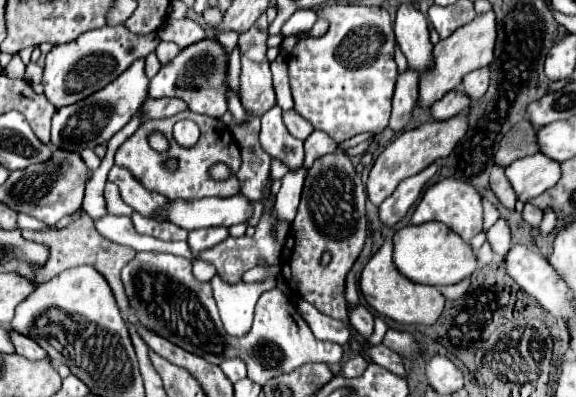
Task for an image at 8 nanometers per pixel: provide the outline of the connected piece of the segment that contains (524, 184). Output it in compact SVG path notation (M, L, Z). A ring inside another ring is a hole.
M544 153L522 157L506 167L506 177L510 179L510 185L514 187L520 201L544 193L558 183L560 175L560 163L546 157Z

